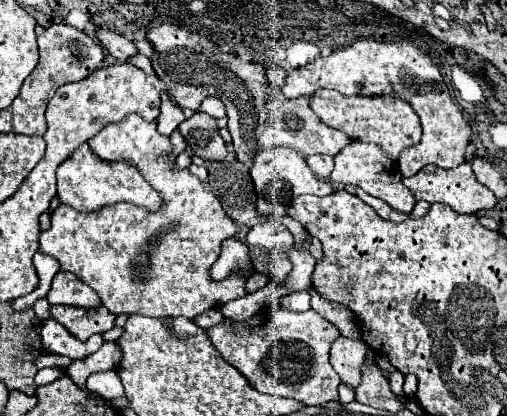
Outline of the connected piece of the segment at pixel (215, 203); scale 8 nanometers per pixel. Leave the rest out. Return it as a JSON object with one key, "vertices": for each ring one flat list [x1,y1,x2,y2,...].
{"vertices":[[127,115,119,123,107,125,99,135,89,141,89,147,107,161,129,161,139,167,143,177,163,195,163,209,157,213,139,209,131,203,115,203,99,209,99,213,79,213,67,205,59,205,51,213,51,227,39,235,39,253,51,255,59,261,61,271,73,273,77,279,87,283,113,315,139,313,145,317,187,317,193,319,199,313,219,307,231,299,243,297,245,277,231,275,225,281,213,281,209,267,215,263,221,251,221,239,235,237,237,227,225,215,219,199,209,191,207,183,201,183,187,169,173,169,175,159,167,157,171,151,169,137,163,137,155,129,155,121,147,123,139,115]]}

